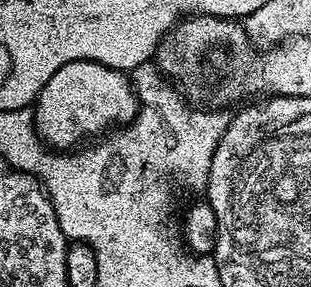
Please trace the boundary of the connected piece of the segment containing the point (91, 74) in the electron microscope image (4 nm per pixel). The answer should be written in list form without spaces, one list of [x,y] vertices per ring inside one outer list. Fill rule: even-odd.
[[[83,59],[70,61],[70,65],[62,65],[62,69],[58,69],[58,73],[54,73],[50,81],[46,81],[34,104],[34,118],[36,131],[49,148],[72,149],[93,137],[103,136],[121,125],[131,123],[136,118],[137,110],[136,88],[133,87],[131,78],[125,72],[115,71],[101,63]]]

